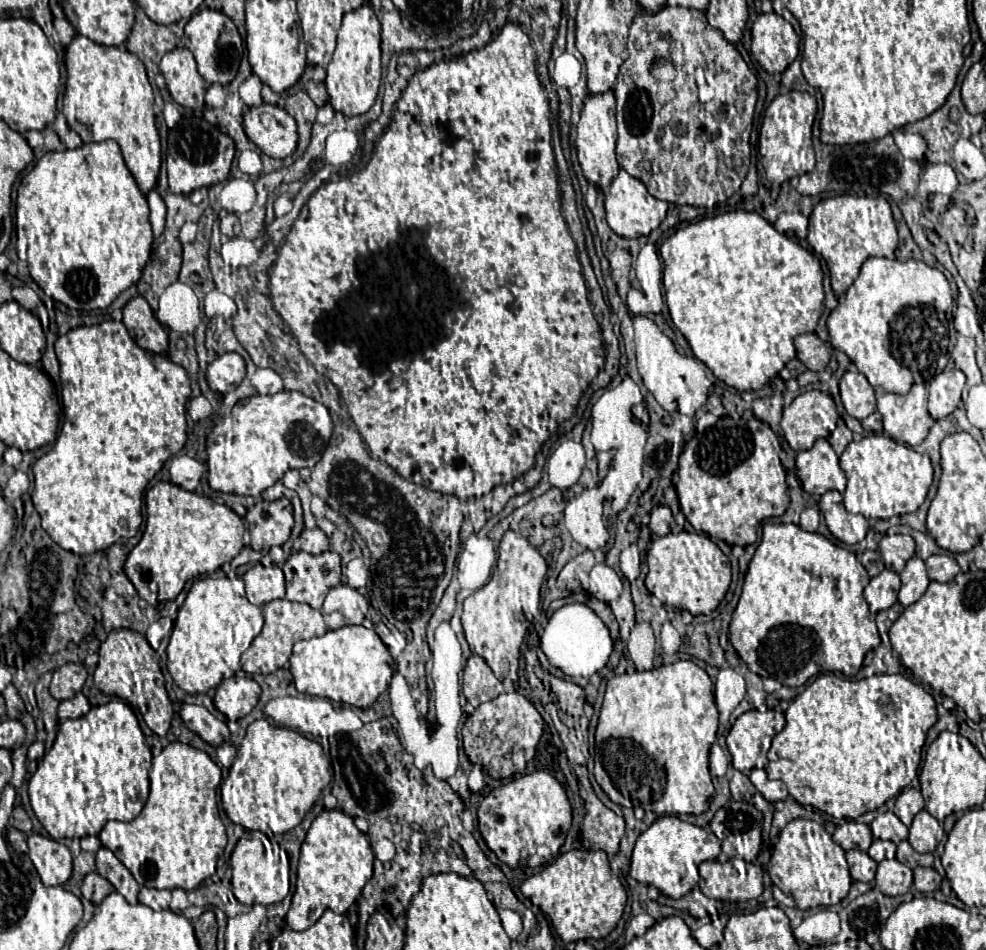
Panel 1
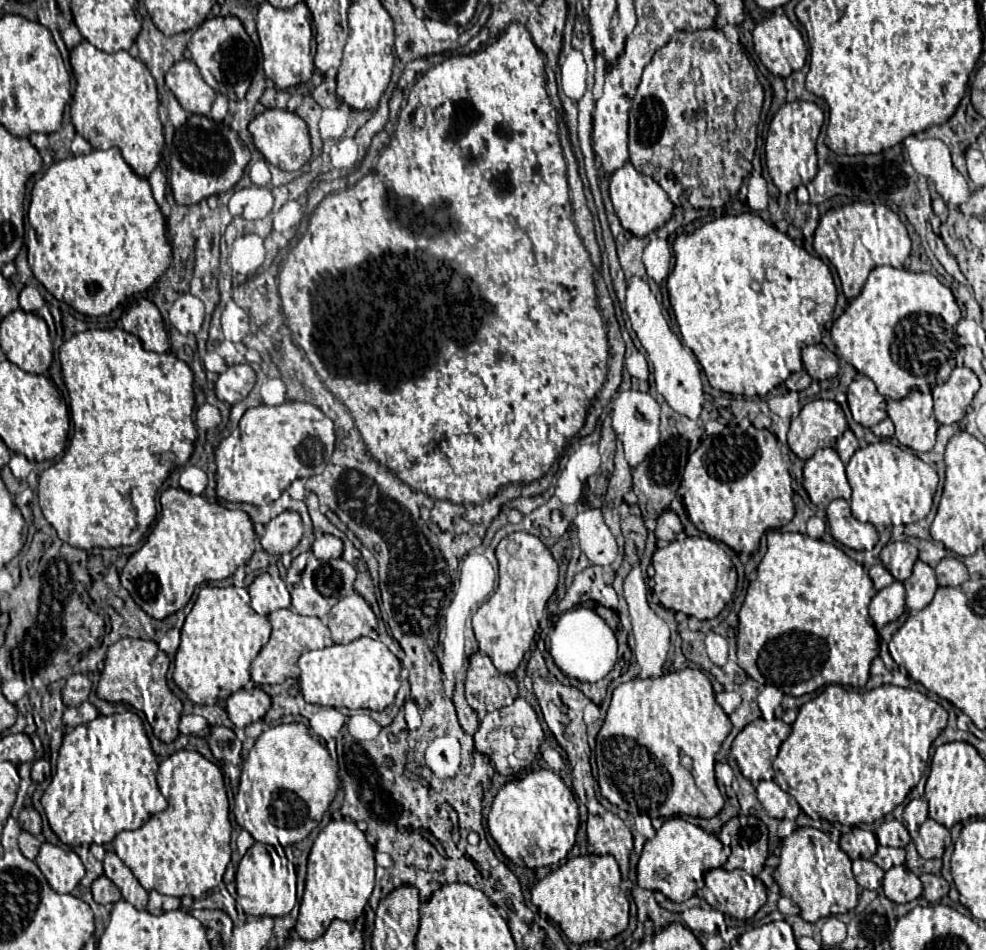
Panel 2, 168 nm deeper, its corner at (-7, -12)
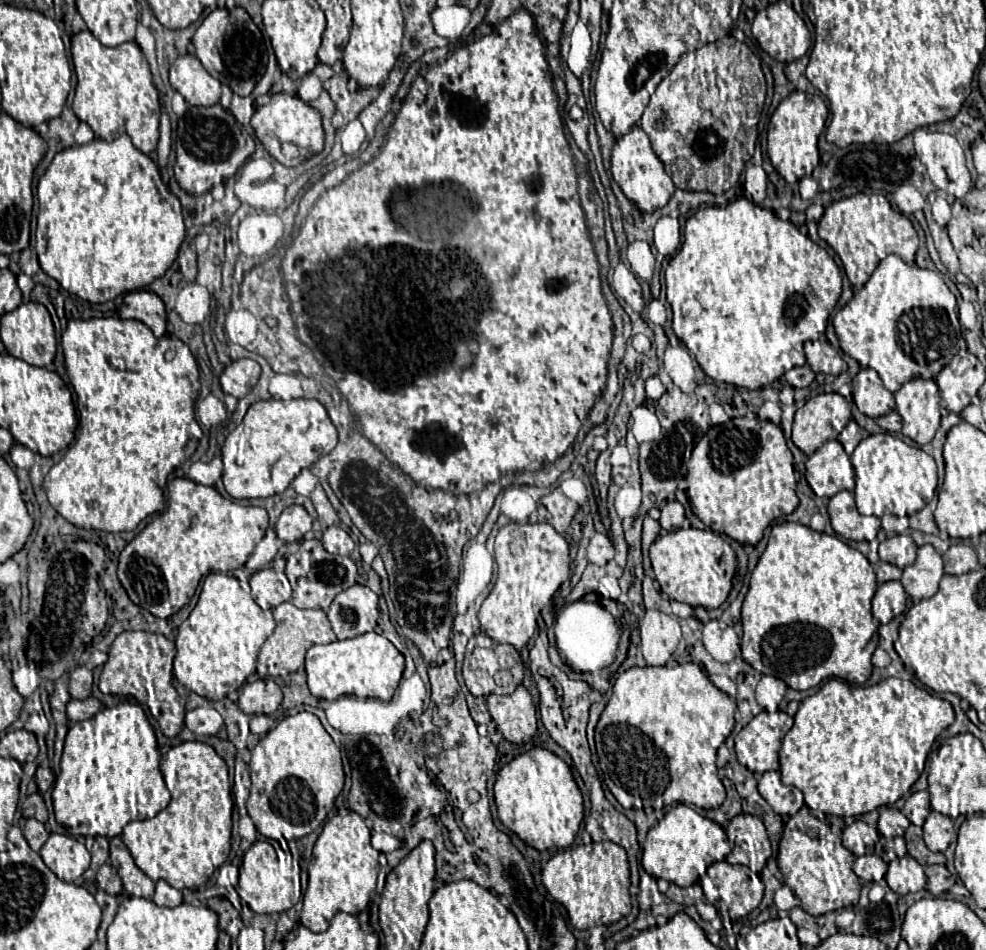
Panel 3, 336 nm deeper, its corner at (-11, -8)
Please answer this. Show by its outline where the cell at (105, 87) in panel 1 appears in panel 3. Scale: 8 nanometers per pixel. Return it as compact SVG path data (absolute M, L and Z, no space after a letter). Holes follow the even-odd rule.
M85 29L71 37L71 57L77 77L73 99L75 115L87 123L99 139L113 141L121 133L127 133L141 153L151 155L159 141L161 105L149 63L139 45L123 43L111 49L101 45L93 33Z

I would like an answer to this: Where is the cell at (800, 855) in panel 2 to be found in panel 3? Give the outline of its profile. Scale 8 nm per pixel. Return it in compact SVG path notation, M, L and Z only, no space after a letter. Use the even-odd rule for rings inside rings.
M807 807L785 823L777 863L783 873L783 881L793 889L801 901L801 909L809 915L817 917L843 907L855 907L859 903L862 883L853 873L855 855L843 847L841 837L831 833L823 821L811 817Z

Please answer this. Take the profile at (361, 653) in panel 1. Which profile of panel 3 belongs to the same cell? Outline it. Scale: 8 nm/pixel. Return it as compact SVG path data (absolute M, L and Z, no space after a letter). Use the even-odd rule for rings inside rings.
M365 633L355 639L335 641L327 645L313 645L305 657L307 685L317 699L337 699L341 695L373 697L381 701L391 701L401 675L405 669L403 655L395 645L377 633Z

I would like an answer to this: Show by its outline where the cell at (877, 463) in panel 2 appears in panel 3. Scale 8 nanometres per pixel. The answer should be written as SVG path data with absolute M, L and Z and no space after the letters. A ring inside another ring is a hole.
M891 433L869 435L863 439L851 455L855 467L855 501L861 515L885 513L902 517L921 511L935 495L937 489L937 465L931 455L919 447L911 447Z

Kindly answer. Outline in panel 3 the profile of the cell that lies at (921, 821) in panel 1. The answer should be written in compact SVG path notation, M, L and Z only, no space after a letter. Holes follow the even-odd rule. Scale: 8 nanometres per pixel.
M931 811L923 825L923 841L931 851L945 851L956 839L954 822L947 815Z

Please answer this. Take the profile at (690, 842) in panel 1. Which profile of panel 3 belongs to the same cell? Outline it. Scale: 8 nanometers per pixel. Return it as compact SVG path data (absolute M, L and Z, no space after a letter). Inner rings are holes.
M677 805L647 833L642 851L641 866L651 877L689 887L705 875L709 865L723 861L731 853L731 845L725 831L715 821L699 815L687 805Z

